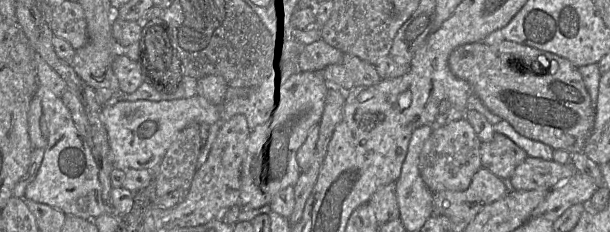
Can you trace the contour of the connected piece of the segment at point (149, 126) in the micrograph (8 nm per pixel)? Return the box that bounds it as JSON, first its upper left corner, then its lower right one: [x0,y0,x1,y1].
[100,94,220,171]

